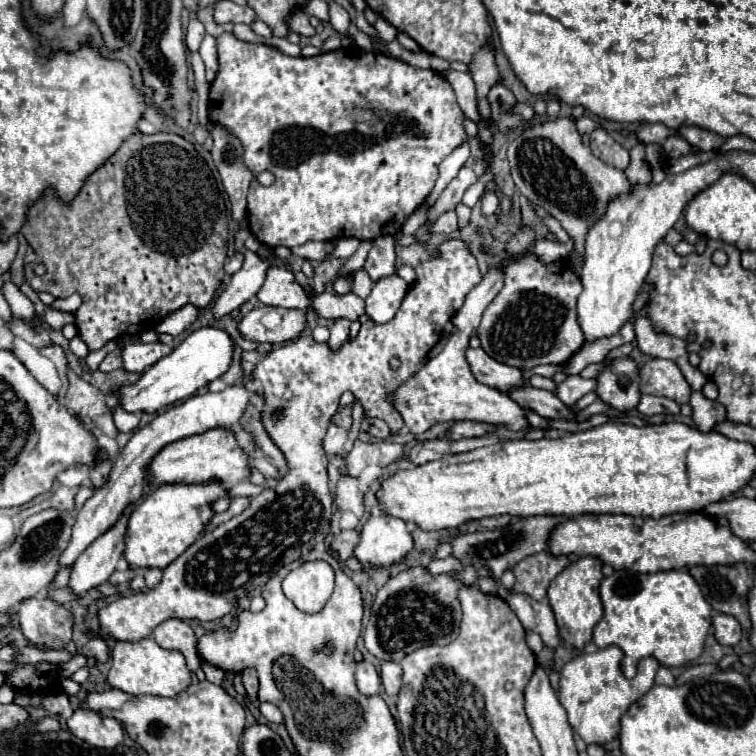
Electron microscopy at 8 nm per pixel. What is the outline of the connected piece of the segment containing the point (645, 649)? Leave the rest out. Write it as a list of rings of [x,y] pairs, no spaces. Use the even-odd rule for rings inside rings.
[[[615,571],[605,577],[599,585],[599,595],[603,601],[603,619],[593,629],[593,643],[597,647],[619,645],[625,653],[623,657],[623,673],[625,677],[635,675],[635,667],[643,657],[655,657],[663,667],[681,667],[693,659],[697,659],[703,651],[703,643],[707,631],[711,627],[711,607],[705,601],[699,585],[693,577],[679,571],[657,571],[657,573],[633,573],[633,571]]]

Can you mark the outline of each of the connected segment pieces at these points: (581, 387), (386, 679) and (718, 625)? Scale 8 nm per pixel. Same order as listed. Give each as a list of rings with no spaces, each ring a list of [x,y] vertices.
[[[567,375],[567,379],[555,387],[555,395],[569,407],[589,391],[595,391],[595,379],[583,379],[579,375]]]
[[[393,661],[381,663],[381,679],[387,695],[397,695],[401,689],[401,665]]]
[[[715,613],[713,615],[713,629],[715,629],[715,639],[721,645],[737,645],[741,635],[743,635],[737,619],[729,617],[725,613]]]

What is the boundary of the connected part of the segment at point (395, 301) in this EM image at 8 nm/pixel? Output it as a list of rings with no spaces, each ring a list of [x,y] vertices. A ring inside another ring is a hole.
[[[391,275],[391,277],[377,281],[371,295],[367,297],[365,315],[379,325],[391,321],[403,301],[407,289],[409,289],[409,285],[399,275]]]

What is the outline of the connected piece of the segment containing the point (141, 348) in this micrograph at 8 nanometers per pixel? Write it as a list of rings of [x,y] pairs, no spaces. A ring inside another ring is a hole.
[[[131,343],[123,347],[123,367],[129,373],[143,373],[169,353],[171,347],[163,343]]]

